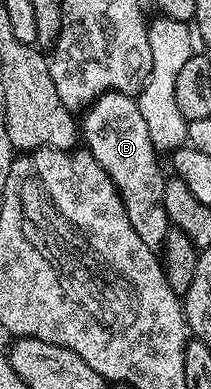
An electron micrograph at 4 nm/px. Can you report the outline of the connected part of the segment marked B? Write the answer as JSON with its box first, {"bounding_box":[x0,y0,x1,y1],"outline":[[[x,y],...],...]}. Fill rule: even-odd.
{"bounding_box":[80,90,172,251],"outline":[[[107,90],[85,107],[82,116],[80,138],[85,149],[90,151],[118,189],[124,212],[137,235],[152,251],[161,251],[166,233],[172,229],[162,203],[166,178],[158,168],[160,156],[154,149],[152,136],[148,134],[148,127],[140,114],[137,101],[119,90]]]}

